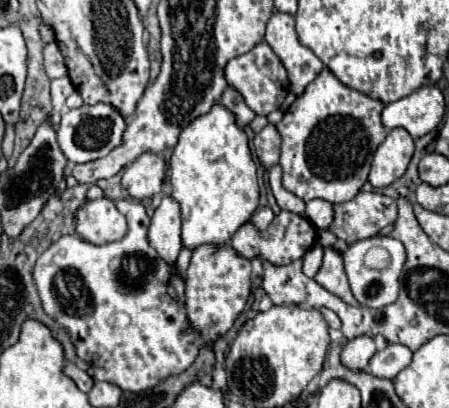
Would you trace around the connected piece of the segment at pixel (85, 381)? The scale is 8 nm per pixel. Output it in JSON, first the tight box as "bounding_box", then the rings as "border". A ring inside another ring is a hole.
{"bounding_box":[63,364,93,392],"border":[[[65,364],[65,366],[63,366],[63,372],[77,384],[77,388],[79,388],[81,392],[89,392],[89,390],[91,390],[93,378],[91,378],[87,372],[79,370],[75,364]]]}

